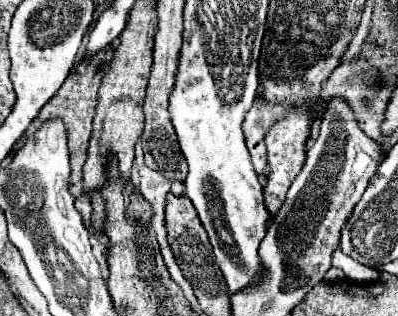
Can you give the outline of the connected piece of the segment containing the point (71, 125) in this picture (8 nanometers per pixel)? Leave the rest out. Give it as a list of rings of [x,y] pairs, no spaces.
[[[112,47],[106,49],[106,53],[98,53],[98,57],[94,57],[94,61],[90,61],[90,65],[76,65],[68,79],[64,81],[64,85],[58,89],[56,97],[50,99],[48,105],[42,107],[40,115],[34,119],[32,127],[36,129],[42,121],[50,119],[50,117],[62,117],[62,121],[66,123],[68,129],[68,147],[70,147],[70,163],[72,163],[72,177],[70,177],[70,193],[74,197],[84,197],[84,187],[82,187],[82,167],[86,161],[86,153],[88,153],[88,141],[92,135],[92,119],[94,119],[94,109],[98,103],[98,87],[102,77],[106,75],[106,69],[110,69],[110,57],[112,57]]]

